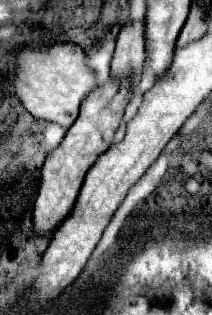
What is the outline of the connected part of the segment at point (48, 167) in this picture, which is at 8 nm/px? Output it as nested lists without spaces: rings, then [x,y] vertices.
[[[109,78],[107,84],[95,88],[81,102],[79,118],[67,130],[63,142],[47,156],[47,160],[41,168],[41,186],[39,186],[39,194],[37,194],[35,206],[33,206],[33,230],[37,234],[53,232],[71,214],[87,170],[97,162],[97,158],[103,152],[109,150],[113,134],[121,124],[123,110],[125,110],[129,100],[131,100],[129,82],[127,80],[119,82],[119,80]]]

